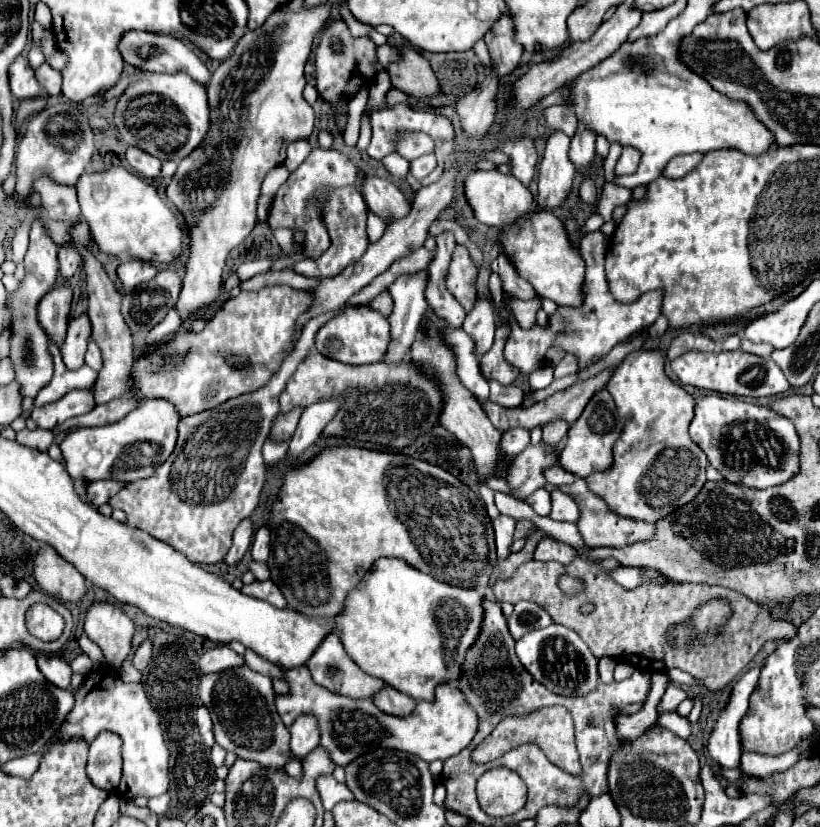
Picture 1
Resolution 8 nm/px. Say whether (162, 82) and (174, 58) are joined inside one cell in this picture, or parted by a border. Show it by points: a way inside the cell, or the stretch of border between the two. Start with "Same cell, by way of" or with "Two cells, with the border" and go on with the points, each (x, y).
Two cells, with the border (144, 73), (174, 74), (182, 72), (187, 73), (196, 81), (207, 84)

